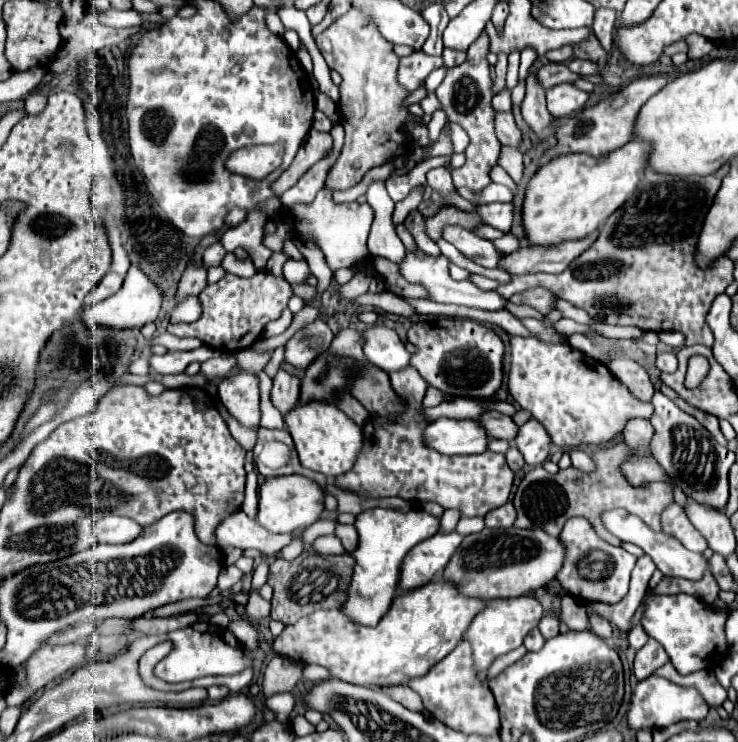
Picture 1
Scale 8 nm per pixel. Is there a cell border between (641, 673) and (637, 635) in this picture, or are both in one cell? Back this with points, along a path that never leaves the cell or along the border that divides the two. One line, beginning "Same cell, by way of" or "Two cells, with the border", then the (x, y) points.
Two cells, with the border (633, 653), (638, 652), (640, 649), (642, 649), (642, 647), (644, 647), (644, 645), (648, 642), (649, 638)

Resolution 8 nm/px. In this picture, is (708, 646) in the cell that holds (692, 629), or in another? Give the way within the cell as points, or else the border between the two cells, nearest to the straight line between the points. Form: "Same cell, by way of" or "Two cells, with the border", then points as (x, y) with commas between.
Same cell, by way of (699, 638)

